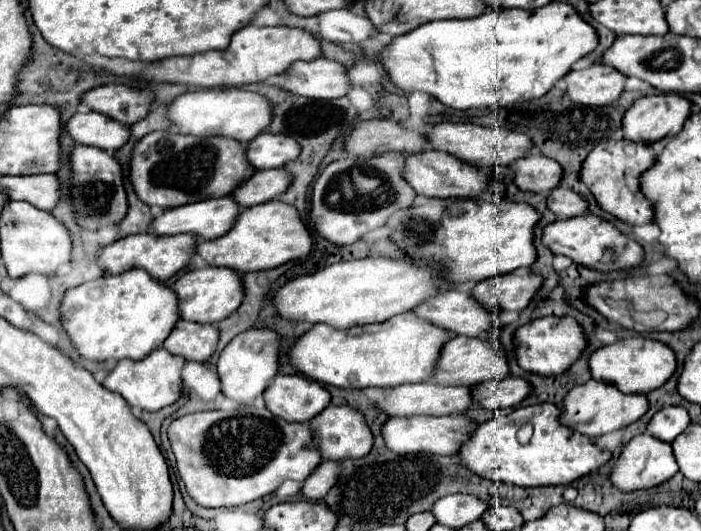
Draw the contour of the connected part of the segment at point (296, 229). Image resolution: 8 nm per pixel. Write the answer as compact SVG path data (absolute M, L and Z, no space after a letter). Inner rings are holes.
M270 200L244 208L236 218L232 230L216 240L206 240L196 246L196 254L206 260L208 266L226 266L240 272L272 270L290 260L298 260L312 252L312 236L302 224L298 210L282 200Z

